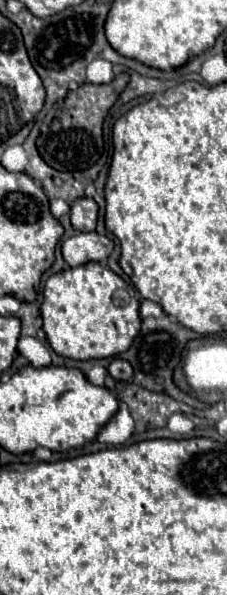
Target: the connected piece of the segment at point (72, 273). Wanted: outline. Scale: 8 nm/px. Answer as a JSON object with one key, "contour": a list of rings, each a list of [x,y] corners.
{"contour":[[[99,263],[71,267],[47,279],[41,317],[43,331],[55,353],[71,359],[89,361],[115,357],[129,349],[141,327],[139,299],[131,297],[127,305],[119,307],[113,303],[115,289],[129,289],[133,293],[129,283],[125,283],[117,273]]]}

